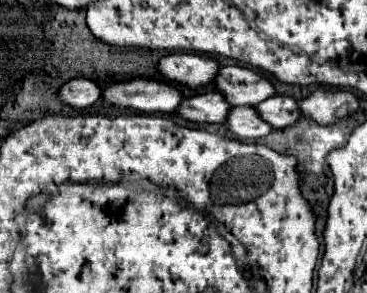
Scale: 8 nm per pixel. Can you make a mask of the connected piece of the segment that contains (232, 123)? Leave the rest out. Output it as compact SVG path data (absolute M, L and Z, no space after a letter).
M233 107L225 119L225 125L241 141L261 139L273 131L267 123L259 119L253 107Z

